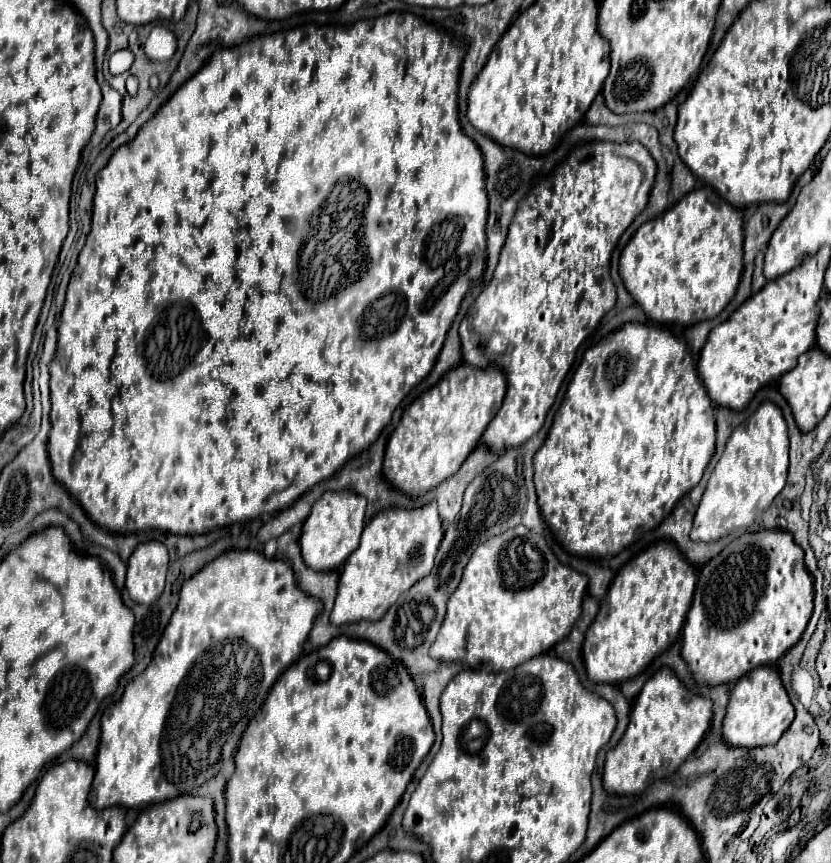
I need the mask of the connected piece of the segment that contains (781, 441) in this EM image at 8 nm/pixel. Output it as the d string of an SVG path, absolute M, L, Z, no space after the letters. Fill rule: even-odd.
M771 401L759 405L759 409L737 427L727 445L725 453L715 465L707 489L703 493L701 505L695 513L691 539L693 541L717 541L735 529L749 527L755 515L765 511L771 501L785 487L789 465L789 437L783 413Z

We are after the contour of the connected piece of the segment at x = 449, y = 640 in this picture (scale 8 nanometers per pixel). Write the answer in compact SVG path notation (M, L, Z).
M523 525L507 529L505 533L481 543L469 559L459 587L447 601L447 615L437 639L429 649L429 655L439 661L459 661L469 667L485 663L489 669L509 671L519 667L523 661L551 651L571 633L581 615L581 603L587 593L587 577L583 573L577 573L569 567L569 591L565 591L565 579L567 565L559 563L539 533Z

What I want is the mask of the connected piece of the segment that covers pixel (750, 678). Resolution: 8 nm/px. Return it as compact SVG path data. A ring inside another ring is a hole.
M759 667L743 675L731 689L727 715L723 719L723 741L731 747L765 747L783 735L793 723L795 709L781 683L781 675L773 667Z

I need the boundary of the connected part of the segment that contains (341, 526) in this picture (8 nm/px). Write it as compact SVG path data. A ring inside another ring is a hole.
M327 491L321 499L315 501L311 515L307 517L299 545L303 553L303 561L311 569L319 571L337 571L343 567L347 557L359 547L359 537L365 527L365 505L367 499L353 491Z

